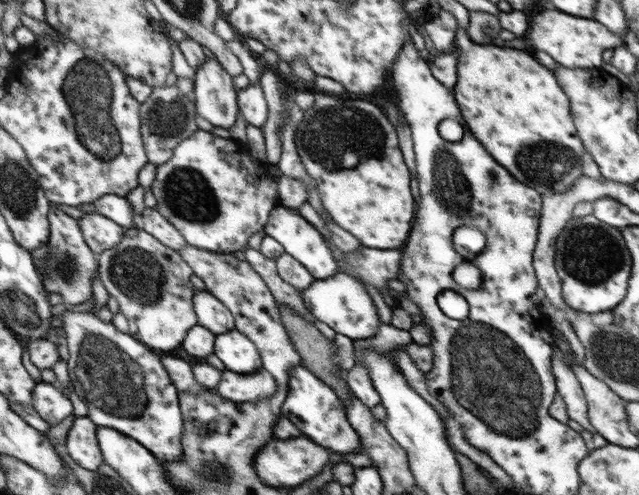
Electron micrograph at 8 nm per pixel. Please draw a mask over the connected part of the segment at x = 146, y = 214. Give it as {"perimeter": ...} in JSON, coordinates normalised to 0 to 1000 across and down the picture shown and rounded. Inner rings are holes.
{"perimeter":[[[230,418],[218,442],[222,463],[257,497],[279,509],[293,495],[283,471],[246,422]]]}

